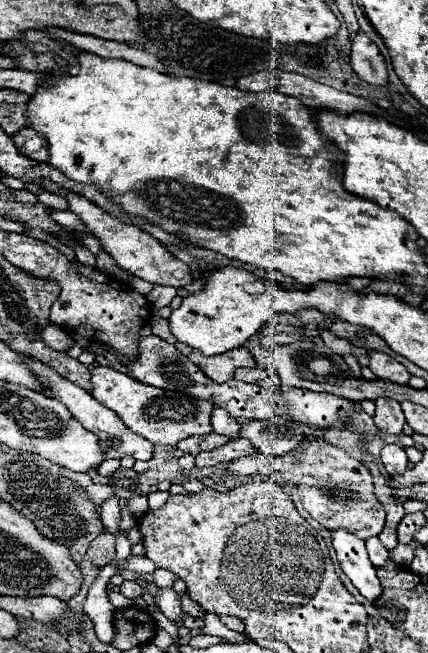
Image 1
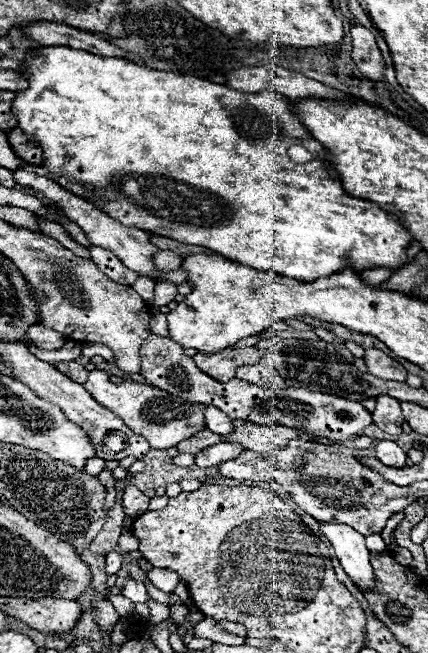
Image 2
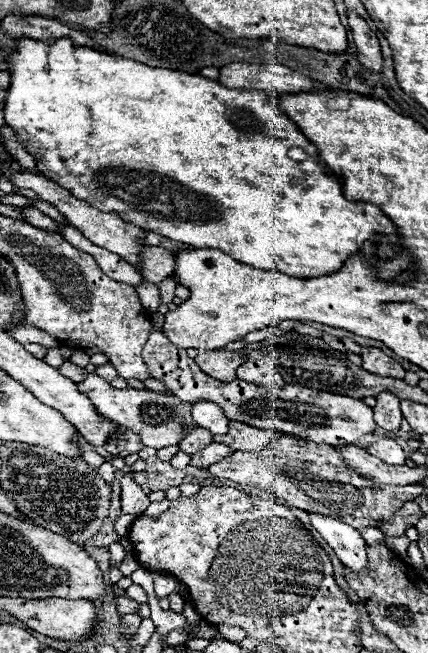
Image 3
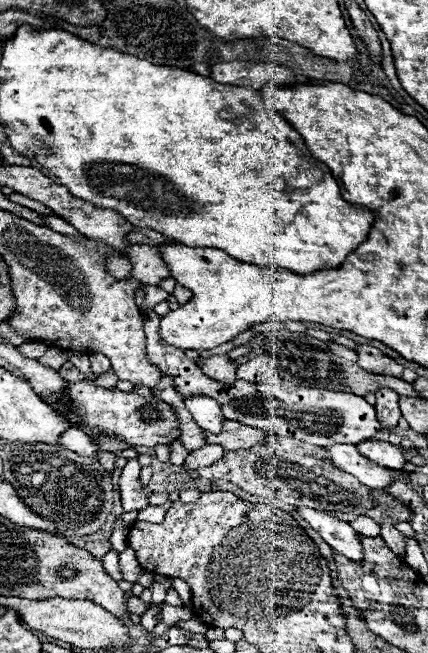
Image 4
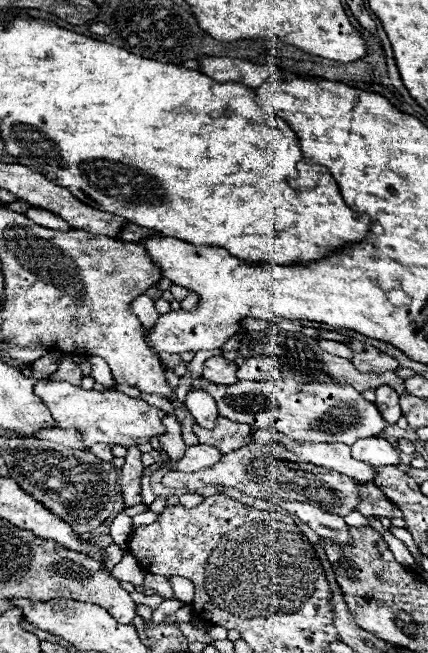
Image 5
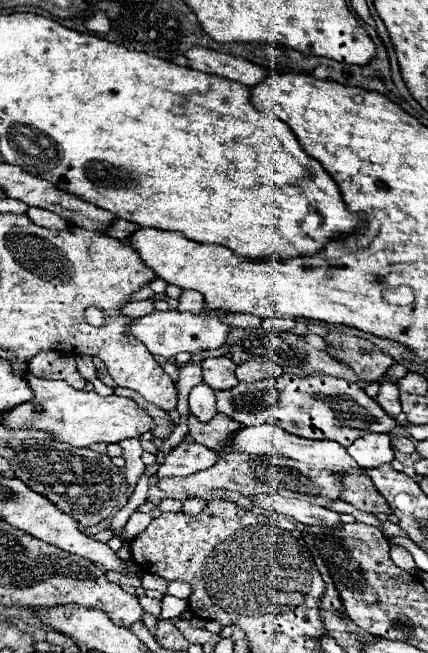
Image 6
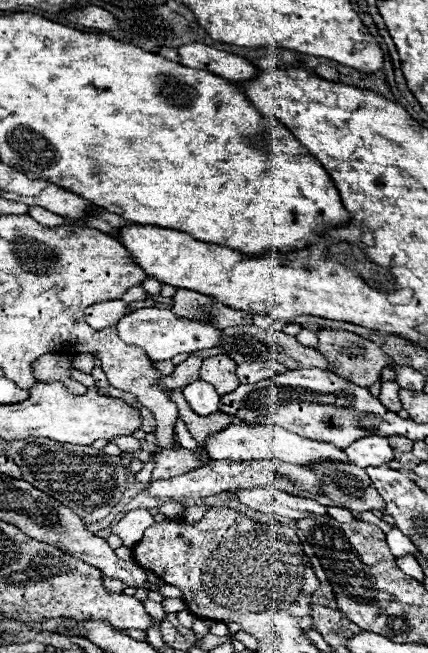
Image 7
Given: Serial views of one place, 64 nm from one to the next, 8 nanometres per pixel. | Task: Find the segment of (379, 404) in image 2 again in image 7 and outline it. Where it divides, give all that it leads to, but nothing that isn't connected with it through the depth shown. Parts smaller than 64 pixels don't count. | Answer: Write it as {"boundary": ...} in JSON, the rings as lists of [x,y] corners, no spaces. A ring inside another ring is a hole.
{"boundary":[[[382,382],[382,392],[378,396],[378,400],[390,410],[390,412],[398,412],[402,410],[400,398],[398,398],[398,390],[400,386],[396,382]]]}

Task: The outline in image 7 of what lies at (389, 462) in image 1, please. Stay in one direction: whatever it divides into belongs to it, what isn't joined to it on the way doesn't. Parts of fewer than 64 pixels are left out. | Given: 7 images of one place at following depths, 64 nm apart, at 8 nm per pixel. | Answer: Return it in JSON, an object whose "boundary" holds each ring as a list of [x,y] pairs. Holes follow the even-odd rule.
{"boundary":[[[364,436],[356,440],[352,446],[348,446],[344,452],[360,468],[380,466],[394,460],[394,450],[390,448],[388,438],[382,436]]]}

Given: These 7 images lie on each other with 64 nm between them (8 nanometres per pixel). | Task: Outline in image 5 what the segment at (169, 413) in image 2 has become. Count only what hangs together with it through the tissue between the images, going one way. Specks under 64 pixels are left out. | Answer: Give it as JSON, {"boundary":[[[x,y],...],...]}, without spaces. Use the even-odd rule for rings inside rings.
{"boundary":[[[38,380],[34,384],[34,392],[50,408],[56,420],[56,426],[78,428],[82,432],[86,446],[92,446],[96,442],[138,446],[138,444],[148,444],[152,438],[158,438],[160,434],[166,434],[166,426],[162,424],[162,418],[166,416],[166,412],[146,404],[144,400],[130,398],[114,388],[98,392],[98,390],[84,390],[82,386],[74,386],[68,382]]]}

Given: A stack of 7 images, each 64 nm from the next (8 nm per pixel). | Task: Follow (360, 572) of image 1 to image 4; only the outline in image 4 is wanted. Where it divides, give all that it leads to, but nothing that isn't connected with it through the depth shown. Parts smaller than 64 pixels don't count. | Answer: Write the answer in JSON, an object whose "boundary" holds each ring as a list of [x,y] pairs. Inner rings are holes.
{"boundary":[[[298,508],[302,518],[332,546],[332,550],[340,552],[342,556],[348,556],[352,562],[362,560],[362,544],[358,538],[358,532],[338,518],[328,516],[326,512],[312,510],[312,508]]]}

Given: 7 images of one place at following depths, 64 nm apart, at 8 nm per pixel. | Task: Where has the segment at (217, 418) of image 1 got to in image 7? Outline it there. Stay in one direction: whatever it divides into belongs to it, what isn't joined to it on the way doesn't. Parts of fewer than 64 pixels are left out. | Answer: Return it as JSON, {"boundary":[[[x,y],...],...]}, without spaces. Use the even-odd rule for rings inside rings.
{"boundary":[[[202,380],[188,384],[182,390],[182,394],[188,400],[190,408],[200,416],[210,416],[212,412],[218,410],[218,398],[220,396],[216,396],[216,390],[210,384],[204,384]]]}

